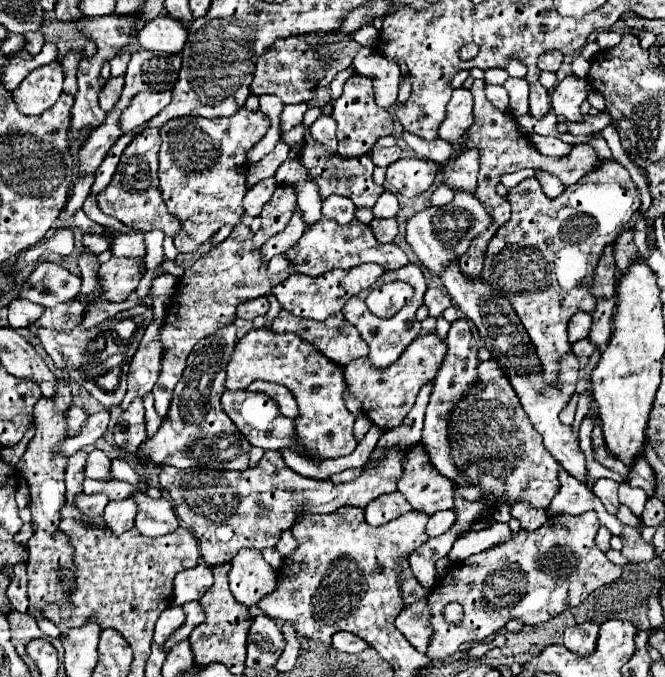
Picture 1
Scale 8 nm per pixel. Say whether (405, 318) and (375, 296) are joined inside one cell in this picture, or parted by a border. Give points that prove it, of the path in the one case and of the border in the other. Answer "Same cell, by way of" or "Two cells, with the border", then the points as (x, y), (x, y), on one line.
Two cells, with the border (369, 294), (367, 303), (370, 311), (375, 316), (390, 318), (395, 316), (403, 306), (406, 306), (409, 300), (412, 300), (414, 291)

